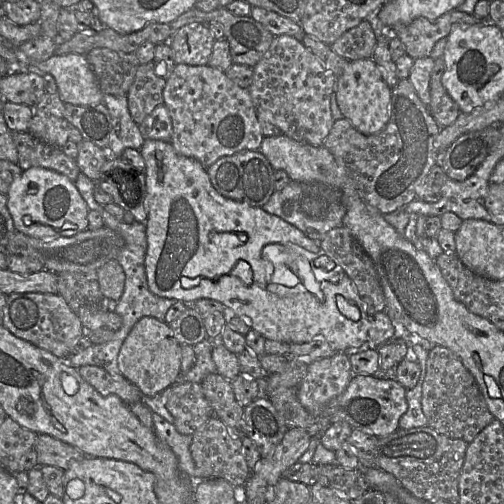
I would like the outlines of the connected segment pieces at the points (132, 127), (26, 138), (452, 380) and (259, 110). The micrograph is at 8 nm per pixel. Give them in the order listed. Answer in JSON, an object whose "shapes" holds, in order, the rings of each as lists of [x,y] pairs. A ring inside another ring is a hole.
{"shapes":[[[[104,94],[102,104],[106,106],[112,120],[110,142],[106,148],[109,156],[120,158],[127,148],[140,150],[144,137],[129,112],[126,96]]],[[[13,131],[12,139],[18,152],[18,165],[23,171],[33,167],[46,168],[67,176],[73,182],[79,176],[76,161],[61,148],[48,145],[28,132]]],[[[435,346],[429,351],[421,405],[428,427],[449,438],[461,439],[467,443],[472,442],[495,419],[474,376],[451,350],[442,346]]],[[[289,35],[275,36],[253,70],[253,81],[248,91],[256,114],[291,139],[323,146],[334,123],[330,104],[338,77],[326,69],[301,41]]]]}

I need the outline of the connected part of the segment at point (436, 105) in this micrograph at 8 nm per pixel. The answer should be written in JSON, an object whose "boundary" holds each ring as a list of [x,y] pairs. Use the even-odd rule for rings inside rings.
{"boundary":[[[443,57],[435,59],[430,78],[429,110],[440,129],[452,125],[461,113],[458,105],[448,95],[442,85],[441,77],[444,70],[445,64]]]}

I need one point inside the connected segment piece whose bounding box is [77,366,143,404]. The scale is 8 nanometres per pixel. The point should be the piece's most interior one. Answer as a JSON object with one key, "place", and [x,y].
{"place":[106,384]}

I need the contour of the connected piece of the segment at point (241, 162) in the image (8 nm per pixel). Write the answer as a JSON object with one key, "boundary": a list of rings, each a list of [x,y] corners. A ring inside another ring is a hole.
{"boundary":[[[241,151],[222,157],[207,167],[206,172],[214,189],[220,195],[236,202],[261,208],[275,192],[275,170],[259,151]]]}

